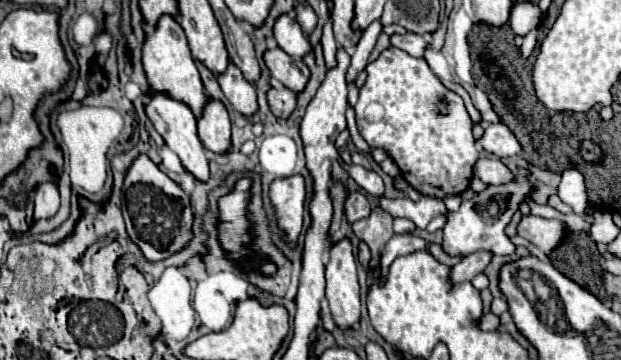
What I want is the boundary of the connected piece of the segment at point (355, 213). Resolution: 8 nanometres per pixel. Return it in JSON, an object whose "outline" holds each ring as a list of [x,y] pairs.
{"outline":[[[351,192],[345,200],[345,214],[349,222],[357,222],[361,218],[367,218],[371,212],[371,206],[367,198],[361,192]]]}

